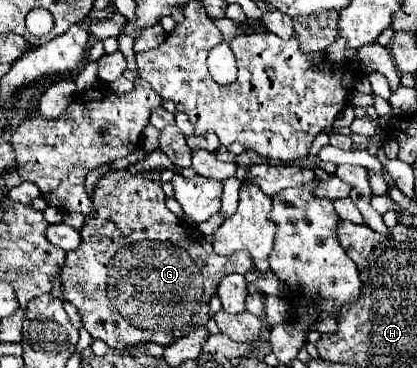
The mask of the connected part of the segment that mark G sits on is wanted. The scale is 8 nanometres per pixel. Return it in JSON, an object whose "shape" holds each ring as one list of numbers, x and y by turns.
{"shape":[[119,170,119,172,109,172,105,174,95,188,95,196,93,196,93,216,85,216,85,226,81,228,81,246,73,252,69,252,65,266,61,268,61,278,63,278,63,290,65,290,65,300,71,302,73,306,77,306,83,326,89,330,93,340,103,340,109,348,115,350,123,350,135,342,155,342,159,346,169,346,173,344,177,338,191,334,197,326,205,326,207,320,211,318,209,314,209,298,213,294,217,294,217,286,221,284,221,278,225,278,227,274,245,274,253,270,253,260,249,258,249,254,245,254,243,250,231,256,219,256,215,254,213,246,209,242,205,242,205,236,189,226,187,222,183,222,179,216,175,216,167,206,165,206,165,194,161,190,161,172,141,172,137,176,131,176,127,170]]}

